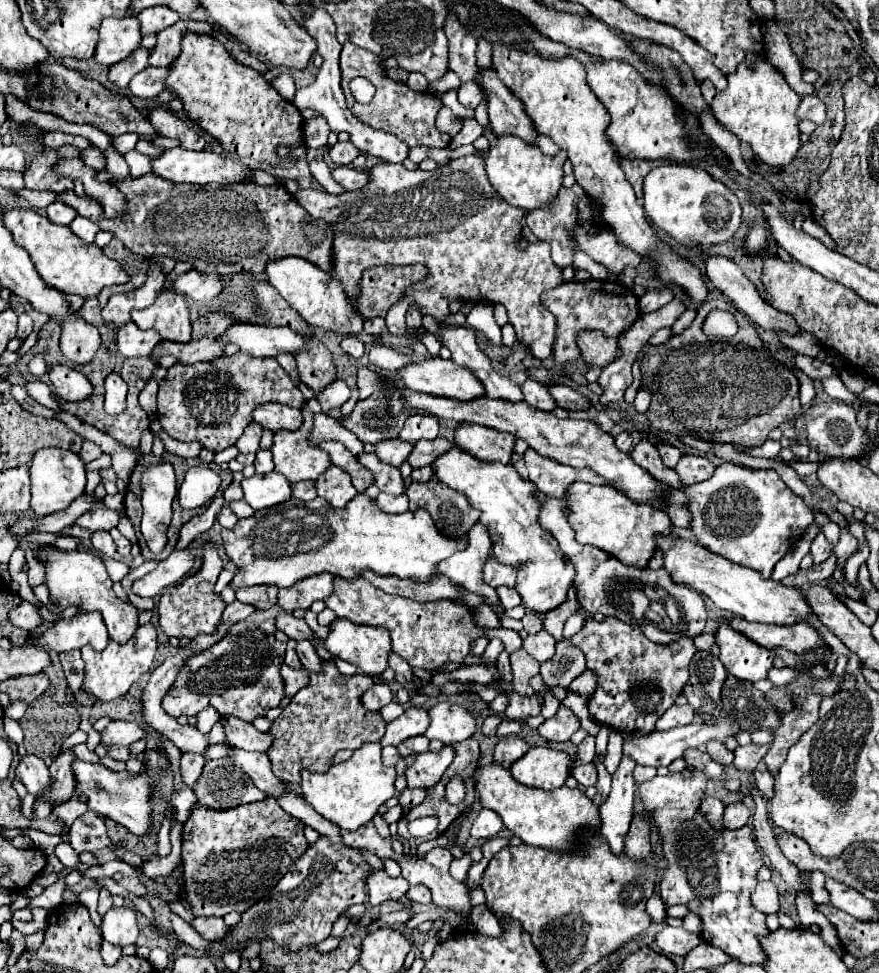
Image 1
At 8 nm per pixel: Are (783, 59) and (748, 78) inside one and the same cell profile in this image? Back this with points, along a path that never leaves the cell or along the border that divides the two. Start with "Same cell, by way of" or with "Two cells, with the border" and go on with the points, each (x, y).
Two cells, with the border (765, 58), (781, 72), (788, 85), (802, 98)

